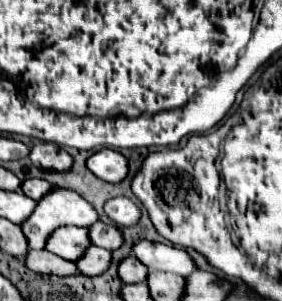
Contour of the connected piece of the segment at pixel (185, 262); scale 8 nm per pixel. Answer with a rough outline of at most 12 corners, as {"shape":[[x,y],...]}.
{"shape":[[139,240],[133,254],[149,270],[181,276],[191,256],[171,244]]}

